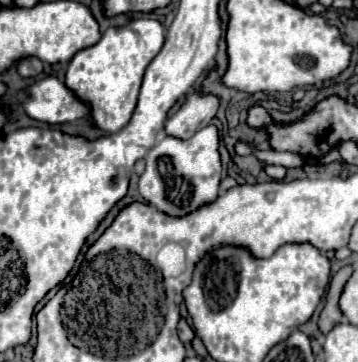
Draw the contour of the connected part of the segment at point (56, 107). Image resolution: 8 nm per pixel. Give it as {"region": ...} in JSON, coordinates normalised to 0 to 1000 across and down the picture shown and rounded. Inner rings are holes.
{"region":[[[156,210],[89,232],[73,254],[67,298],[84,326],[134,343],[179,343],[251,320],[251,293]]]}

